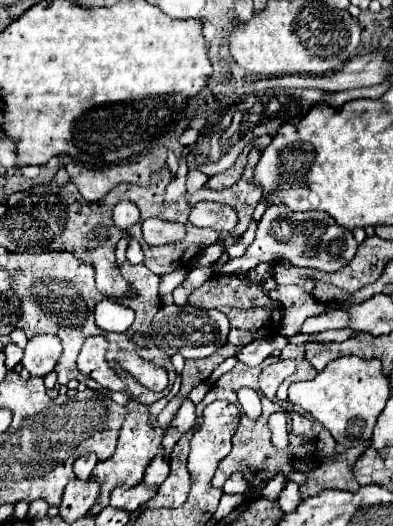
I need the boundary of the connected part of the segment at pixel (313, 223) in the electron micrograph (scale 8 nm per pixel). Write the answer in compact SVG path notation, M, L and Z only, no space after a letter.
M274 204L270 206L264 216L258 222L256 238L254 242L246 248L244 256L240 258L230 258L224 266L220 266L220 274L236 274L242 276L250 268L256 268L262 262L272 262L278 258L286 258L294 266L306 266L306 268L316 268L322 272L334 272L346 266L354 254L356 254L356 240L350 230L344 226L338 226L334 218L326 212L294 212L288 206Z

